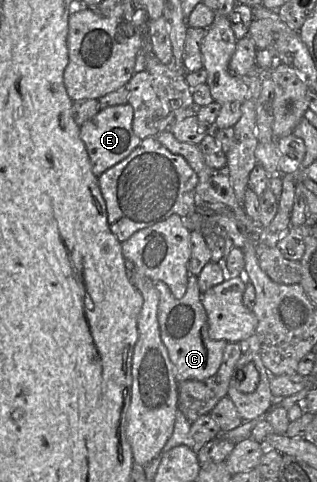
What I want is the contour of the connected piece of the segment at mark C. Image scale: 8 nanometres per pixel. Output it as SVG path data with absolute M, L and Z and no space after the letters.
M189 275L185 295L177 299L171 293L166 283L154 281L159 292L158 322L161 339L166 346L173 365L173 375L176 381L202 381L213 376L220 368L223 352L228 342L214 340L209 336L207 313L201 301L202 292L198 278Z

